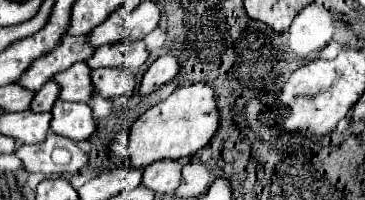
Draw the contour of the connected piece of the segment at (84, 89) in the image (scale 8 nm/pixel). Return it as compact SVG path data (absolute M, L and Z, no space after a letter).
M76 62L64 70L64 74L56 74L52 82L60 82L60 100L68 102L86 102L92 98L92 82L90 82L90 68L86 62Z

